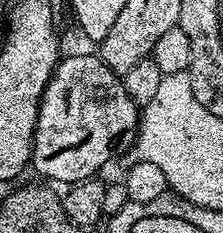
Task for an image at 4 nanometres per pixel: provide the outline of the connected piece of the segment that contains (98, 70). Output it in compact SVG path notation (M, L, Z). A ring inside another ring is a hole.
M95 53L72 54L61 57L56 63L56 71L40 98L40 111L36 117L36 131L32 137L31 169L41 174L41 179L53 183L75 184L97 177L100 169L108 162L112 149L120 137L131 139L137 131L138 107L126 92L121 75L115 74Z

